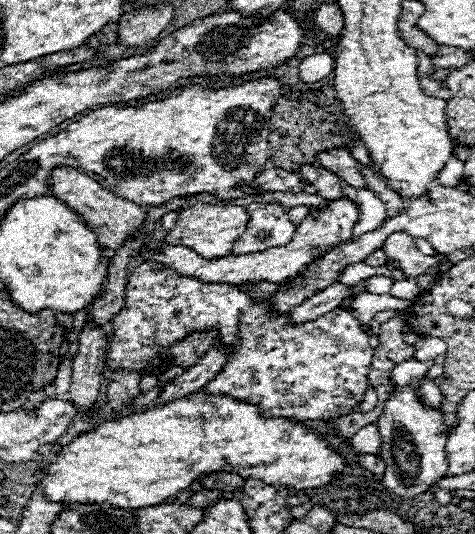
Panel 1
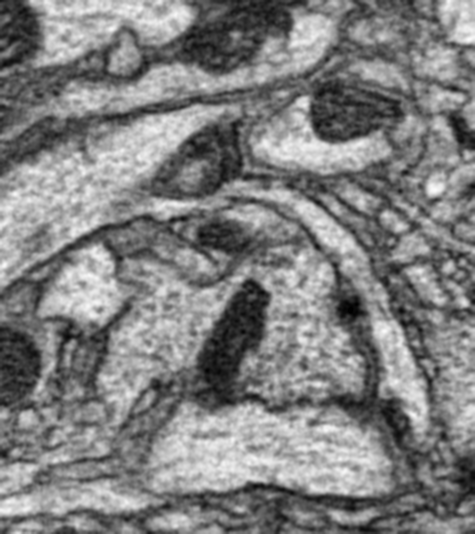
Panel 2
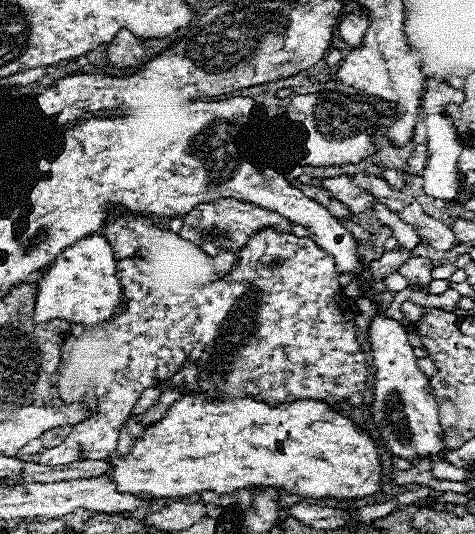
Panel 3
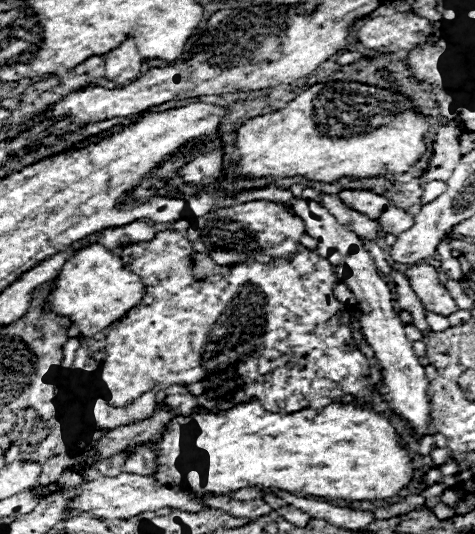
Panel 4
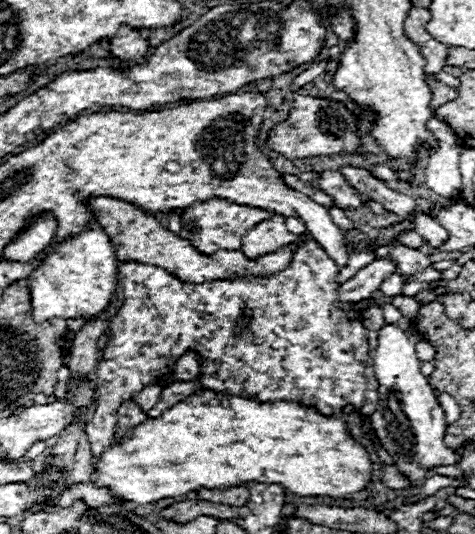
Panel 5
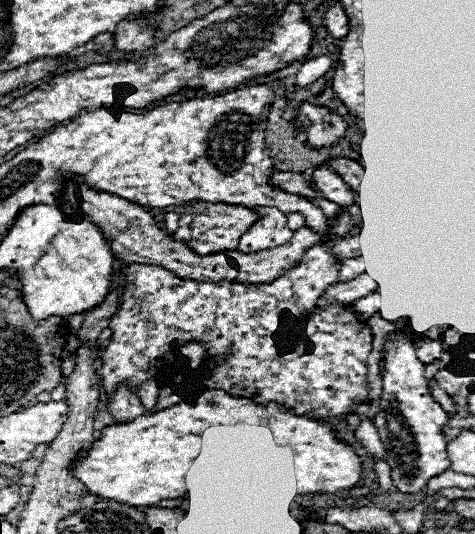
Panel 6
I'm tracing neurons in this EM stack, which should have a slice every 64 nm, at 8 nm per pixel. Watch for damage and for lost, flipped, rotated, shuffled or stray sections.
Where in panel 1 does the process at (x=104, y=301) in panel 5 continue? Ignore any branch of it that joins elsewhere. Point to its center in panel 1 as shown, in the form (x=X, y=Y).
(x=48, y=255)

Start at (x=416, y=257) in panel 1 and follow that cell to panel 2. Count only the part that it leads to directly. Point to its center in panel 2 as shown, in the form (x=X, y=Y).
(x=423, y=277)

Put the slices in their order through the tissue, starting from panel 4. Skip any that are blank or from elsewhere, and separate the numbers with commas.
4, 2, 3, 5, 6, 1

